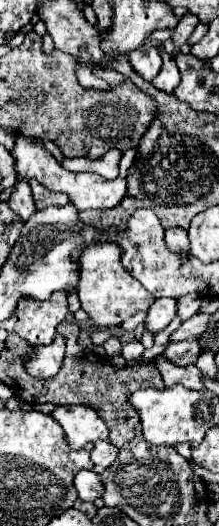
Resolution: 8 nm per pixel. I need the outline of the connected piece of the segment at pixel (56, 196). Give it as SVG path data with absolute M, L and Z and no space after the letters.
M29 181L31 189L33 189L33 199L35 199L35 205L37 209L45 209L45 207L51 207L51 205L67 205L69 203L69 197L65 197L65 193L53 193L49 189L45 189L39 181Z

